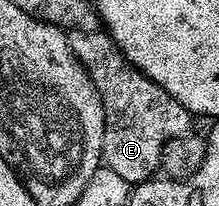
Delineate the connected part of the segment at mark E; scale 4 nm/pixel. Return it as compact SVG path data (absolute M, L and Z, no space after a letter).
M105 29L71 30L68 37L72 52L90 73L92 84L102 101L102 111L106 117L102 141L105 169L116 172L116 176L131 184L147 182L159 173L164 144L168 144L168 140L176 136L191 133L190 111L184 108L184 104L180 104L180 100L172 100L172 96L168 96L168 92L160 88L160 84L135 68L122 55Z

